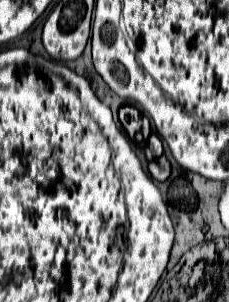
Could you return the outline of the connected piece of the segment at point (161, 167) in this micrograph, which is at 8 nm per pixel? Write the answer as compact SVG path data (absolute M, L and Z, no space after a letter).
M160 156L160 158L156 158L156 160L152 160L148 164L148 172L150 172L150 176L154 180L162 182L162 180L166 180L170 176L170 162L166 160L166 156Z

